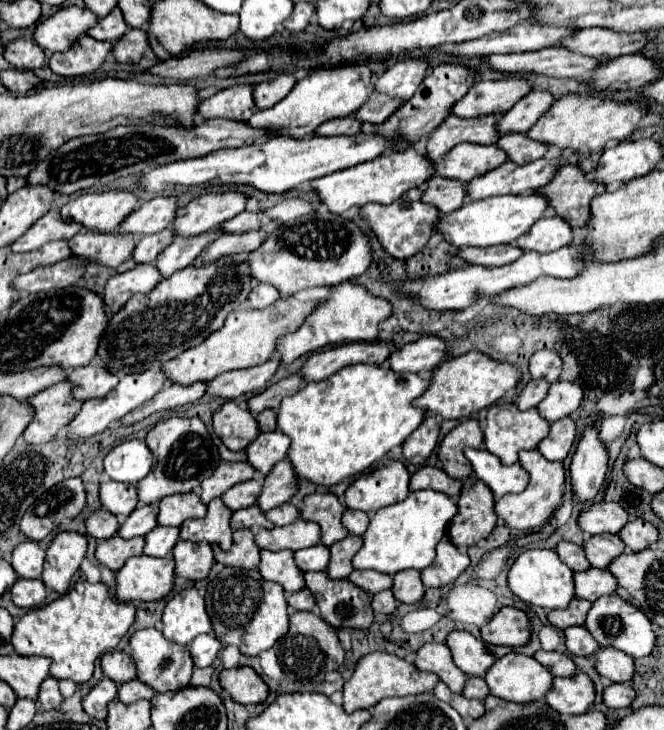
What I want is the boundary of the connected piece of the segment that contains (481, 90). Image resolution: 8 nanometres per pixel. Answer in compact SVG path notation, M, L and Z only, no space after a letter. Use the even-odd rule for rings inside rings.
M526 78L478 82L458 104L454 104L452 114L462 118L504 114L530 90L532 90L532 82Z

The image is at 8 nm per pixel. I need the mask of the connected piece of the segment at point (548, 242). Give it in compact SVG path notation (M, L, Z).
M550 216L538 220L534 228L526 236L520 236L516 244L522 250L536 250L536 252L554 252L572 242L572 228L560 216Z

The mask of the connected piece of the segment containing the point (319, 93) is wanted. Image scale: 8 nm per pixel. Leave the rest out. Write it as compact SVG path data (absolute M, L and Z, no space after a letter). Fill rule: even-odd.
M350 62L332 68L318 68L302 78L292 92L278 102L274 108L256 112L248 122L256 128L270 128L276 134L288 136L306 136L312 134L322 122L330 118L342 118L354 114L374 92L372 70L364 62Z

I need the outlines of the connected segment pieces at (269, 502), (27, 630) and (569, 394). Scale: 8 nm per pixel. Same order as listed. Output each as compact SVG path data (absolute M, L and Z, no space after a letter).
M282 460L268 472L256 506L262 512L268 512L270 508L288 502L296 494L296 490L298 490L298 478L290 468L290 460Z
M80 580L66 594L54 602L28 610L12 632L14 652L20 656L48 656L52 658L50 676L56 680L70 678L76 684L88 682L94 672L94 662L100 654L118 646L120 638L134 622L136 608L132 604L118 602L104 584L90 584Z
M554 382L548 388L546 400L538 404L540 416L548 422L556 422L568 414L572 414L582 400L582 388L574 382Z

